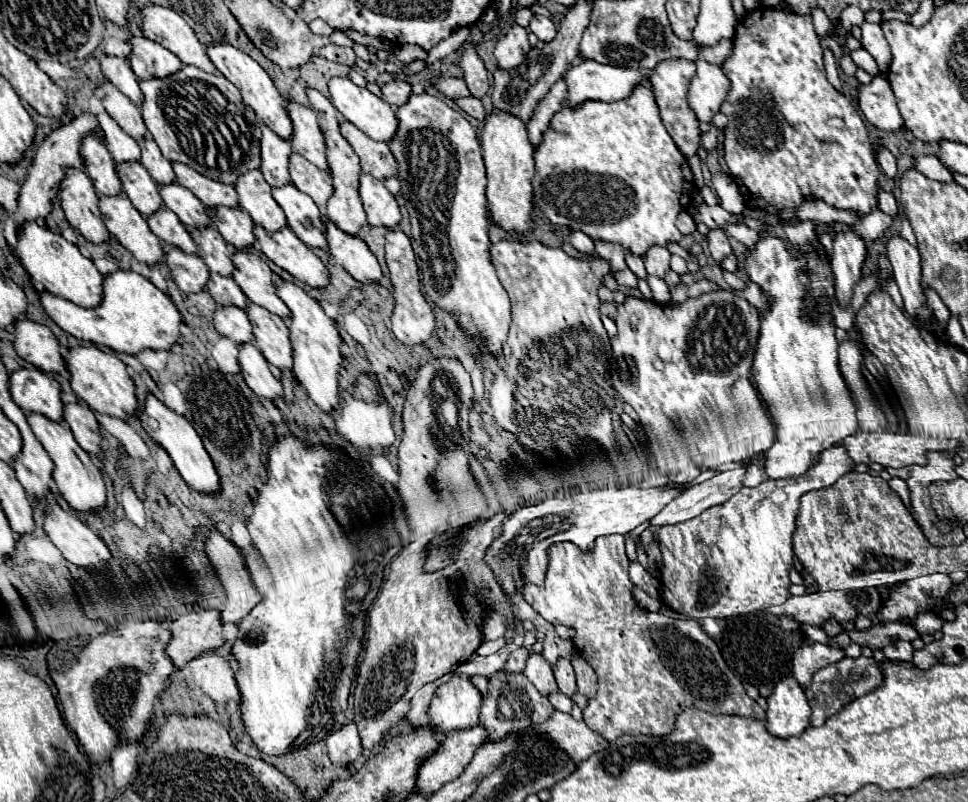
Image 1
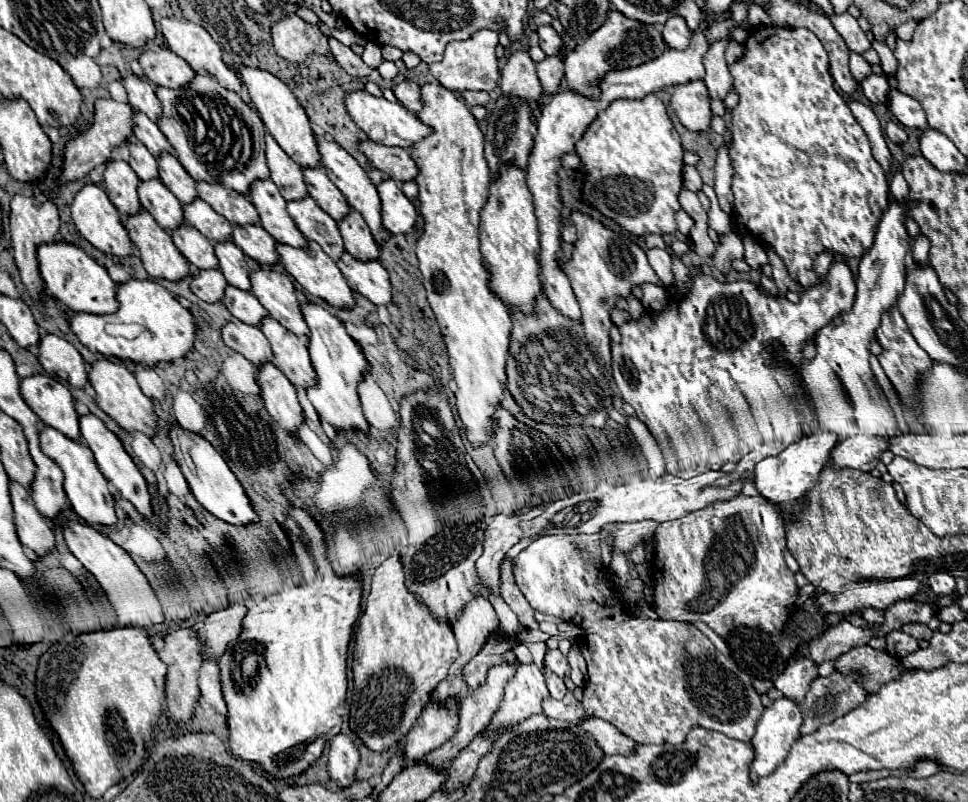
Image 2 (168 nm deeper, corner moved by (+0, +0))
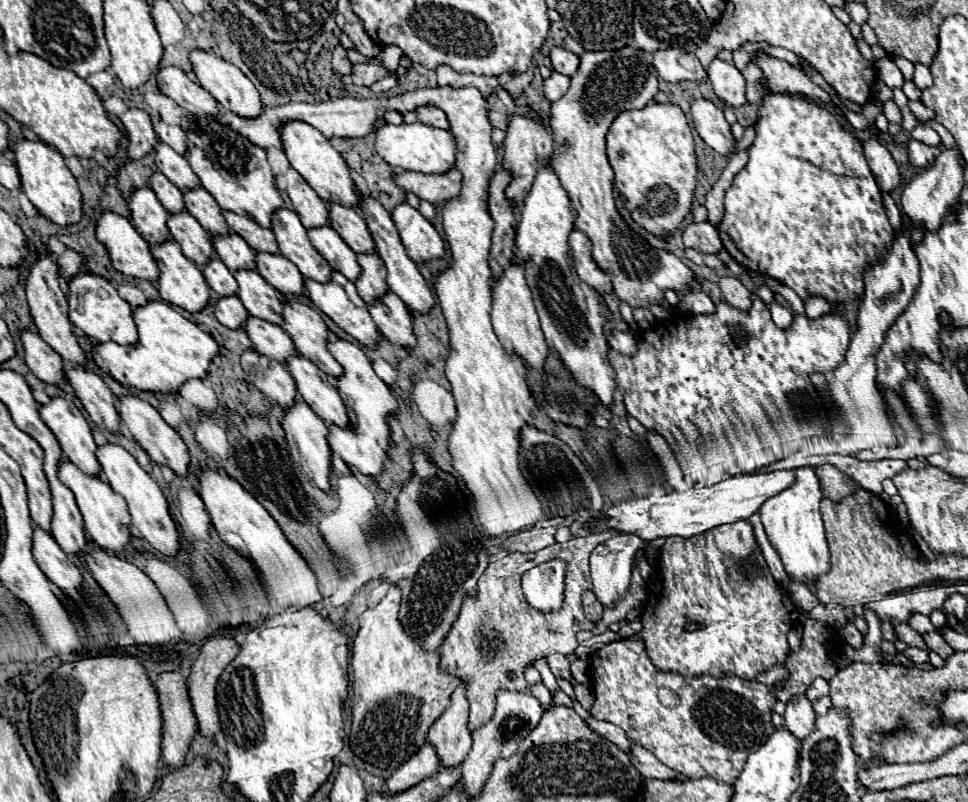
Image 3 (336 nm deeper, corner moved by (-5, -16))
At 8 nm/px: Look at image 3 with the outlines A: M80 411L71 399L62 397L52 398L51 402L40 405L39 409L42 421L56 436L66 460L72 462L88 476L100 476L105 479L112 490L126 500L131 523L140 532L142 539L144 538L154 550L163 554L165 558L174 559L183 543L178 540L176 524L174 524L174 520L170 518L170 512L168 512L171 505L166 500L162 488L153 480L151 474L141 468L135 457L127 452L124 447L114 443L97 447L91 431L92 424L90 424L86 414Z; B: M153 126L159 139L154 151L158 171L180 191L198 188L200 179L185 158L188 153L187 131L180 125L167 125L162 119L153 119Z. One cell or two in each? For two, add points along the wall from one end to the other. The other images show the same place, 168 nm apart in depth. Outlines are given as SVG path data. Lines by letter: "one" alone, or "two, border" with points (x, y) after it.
A: two, border (97, 447), (95, 456), (100, 464), (100, 475)
B: two, border (159, 141), (167, 143), (184, 156)

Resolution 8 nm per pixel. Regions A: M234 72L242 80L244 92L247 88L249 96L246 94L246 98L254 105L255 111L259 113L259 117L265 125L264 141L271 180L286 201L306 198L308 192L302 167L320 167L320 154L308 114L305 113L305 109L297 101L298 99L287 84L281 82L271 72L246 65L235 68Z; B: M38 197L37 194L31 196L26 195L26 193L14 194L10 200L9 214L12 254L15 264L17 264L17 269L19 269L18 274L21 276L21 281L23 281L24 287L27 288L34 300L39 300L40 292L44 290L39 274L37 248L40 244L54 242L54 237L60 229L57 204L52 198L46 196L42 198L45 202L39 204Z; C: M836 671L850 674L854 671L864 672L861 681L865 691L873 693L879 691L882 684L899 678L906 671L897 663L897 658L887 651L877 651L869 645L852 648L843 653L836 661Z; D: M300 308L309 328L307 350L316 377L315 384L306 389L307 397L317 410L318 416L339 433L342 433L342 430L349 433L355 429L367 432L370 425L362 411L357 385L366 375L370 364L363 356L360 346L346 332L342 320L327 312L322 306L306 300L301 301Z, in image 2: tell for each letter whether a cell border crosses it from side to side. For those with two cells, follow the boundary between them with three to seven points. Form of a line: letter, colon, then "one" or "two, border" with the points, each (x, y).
A: two, border (266, 133), (294, 161), (302, 166)
B: one
C: one
D: one

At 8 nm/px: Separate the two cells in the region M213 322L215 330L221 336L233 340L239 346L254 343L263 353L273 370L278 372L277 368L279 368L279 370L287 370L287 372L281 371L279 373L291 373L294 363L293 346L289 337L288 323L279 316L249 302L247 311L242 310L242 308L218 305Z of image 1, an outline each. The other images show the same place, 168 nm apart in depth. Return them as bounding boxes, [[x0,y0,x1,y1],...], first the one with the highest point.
[[247,303,294,373],[214,305,254,344]]

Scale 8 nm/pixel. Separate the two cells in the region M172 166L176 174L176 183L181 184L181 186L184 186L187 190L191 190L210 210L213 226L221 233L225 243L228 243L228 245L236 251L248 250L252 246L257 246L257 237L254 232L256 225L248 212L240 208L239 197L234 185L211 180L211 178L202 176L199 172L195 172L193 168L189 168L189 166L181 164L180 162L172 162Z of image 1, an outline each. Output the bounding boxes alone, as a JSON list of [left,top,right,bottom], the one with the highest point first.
[[172,162,240,210],[210,207,257,250]]

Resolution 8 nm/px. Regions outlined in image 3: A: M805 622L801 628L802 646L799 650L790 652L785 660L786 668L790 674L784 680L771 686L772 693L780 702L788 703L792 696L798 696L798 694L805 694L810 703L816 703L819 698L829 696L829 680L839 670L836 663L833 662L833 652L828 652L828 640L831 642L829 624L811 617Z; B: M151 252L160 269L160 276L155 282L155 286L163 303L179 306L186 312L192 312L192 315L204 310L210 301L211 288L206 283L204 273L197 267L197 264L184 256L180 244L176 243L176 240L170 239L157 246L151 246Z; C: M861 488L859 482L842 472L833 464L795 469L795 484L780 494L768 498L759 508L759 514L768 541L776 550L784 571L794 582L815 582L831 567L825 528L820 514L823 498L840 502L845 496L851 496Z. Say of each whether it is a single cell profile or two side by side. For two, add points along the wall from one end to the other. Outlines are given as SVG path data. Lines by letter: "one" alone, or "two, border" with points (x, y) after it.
A: two, border (828, 681), (823, 677), (817, 677), (805, 690), (805, 693)
B: one
C: two, border (815, 467), (815, 475), (819, 481), (823, 497)

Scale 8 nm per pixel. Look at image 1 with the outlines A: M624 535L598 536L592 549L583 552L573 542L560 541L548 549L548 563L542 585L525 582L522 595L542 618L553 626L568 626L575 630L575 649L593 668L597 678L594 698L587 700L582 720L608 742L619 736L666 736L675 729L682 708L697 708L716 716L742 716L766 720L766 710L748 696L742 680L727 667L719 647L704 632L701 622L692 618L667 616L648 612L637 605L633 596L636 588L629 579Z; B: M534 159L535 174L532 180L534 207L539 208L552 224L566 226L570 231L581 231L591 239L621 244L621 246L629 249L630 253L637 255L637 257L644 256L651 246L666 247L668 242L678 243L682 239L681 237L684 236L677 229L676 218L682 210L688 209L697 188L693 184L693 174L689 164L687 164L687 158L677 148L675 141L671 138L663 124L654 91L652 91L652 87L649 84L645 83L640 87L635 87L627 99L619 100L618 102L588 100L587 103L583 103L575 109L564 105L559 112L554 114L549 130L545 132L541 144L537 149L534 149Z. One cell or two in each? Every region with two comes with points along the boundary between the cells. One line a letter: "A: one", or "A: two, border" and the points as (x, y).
A: one
B: one

